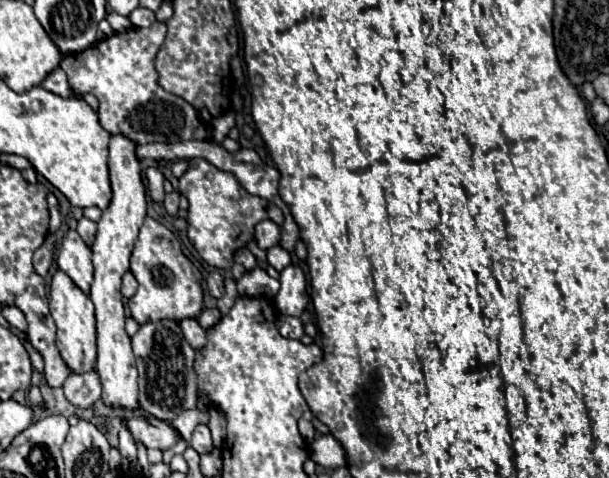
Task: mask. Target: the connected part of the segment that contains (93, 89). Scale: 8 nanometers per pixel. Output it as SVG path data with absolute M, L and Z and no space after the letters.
M156 21L154 27L148 29L132 27L126 33L116 33L82 53L62 53L60 67L68 75L70 89L76 97L92 93L100 101L100 125L110 135L124 135L136 143L206 139L206 125L198 119L196 109L182 97L172 95L158 85L154 59L164 37L166 25Z

